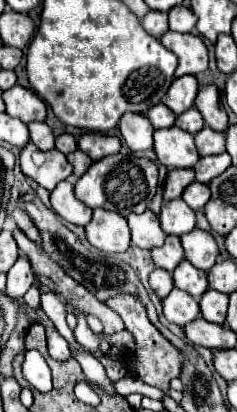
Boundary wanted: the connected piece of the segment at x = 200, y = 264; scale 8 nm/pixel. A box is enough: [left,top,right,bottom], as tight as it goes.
[182,228,218,272]

